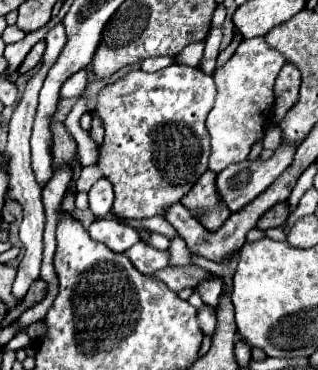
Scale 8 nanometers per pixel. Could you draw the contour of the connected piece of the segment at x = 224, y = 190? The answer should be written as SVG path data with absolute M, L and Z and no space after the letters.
M280 144L268 160L246 160L218 174L218 192L230 212L238 212L262 194L292 162L298 144Z

